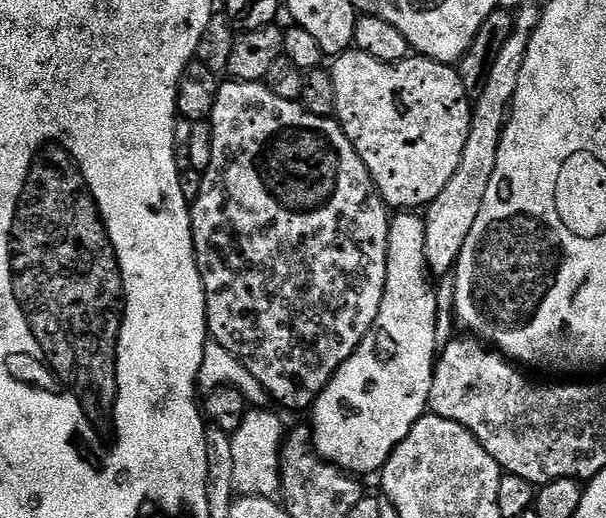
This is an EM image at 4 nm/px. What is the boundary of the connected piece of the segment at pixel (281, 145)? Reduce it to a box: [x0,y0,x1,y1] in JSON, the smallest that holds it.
[191,82,390,411]

